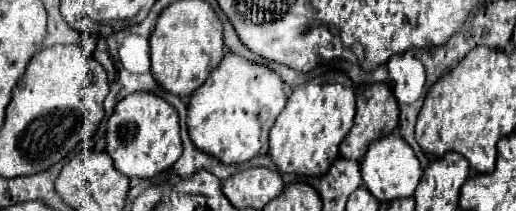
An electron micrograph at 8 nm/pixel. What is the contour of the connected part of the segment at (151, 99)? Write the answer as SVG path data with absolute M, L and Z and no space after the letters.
M130 94L130 98L118 102L108 118L106 140L106 152L112 156L116 170L126 176L152 178L168 170L182 156L178 112L156 94Z

